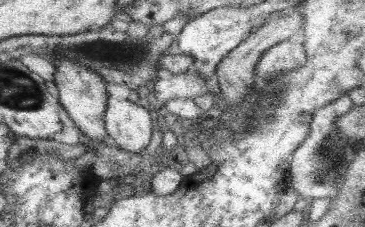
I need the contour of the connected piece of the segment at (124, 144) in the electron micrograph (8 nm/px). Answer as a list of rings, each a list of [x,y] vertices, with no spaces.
[[[108,96],[104,130],[111,145],[126,152],[140,154],[151,139],[152,122],[148,111],[142,106]]]

